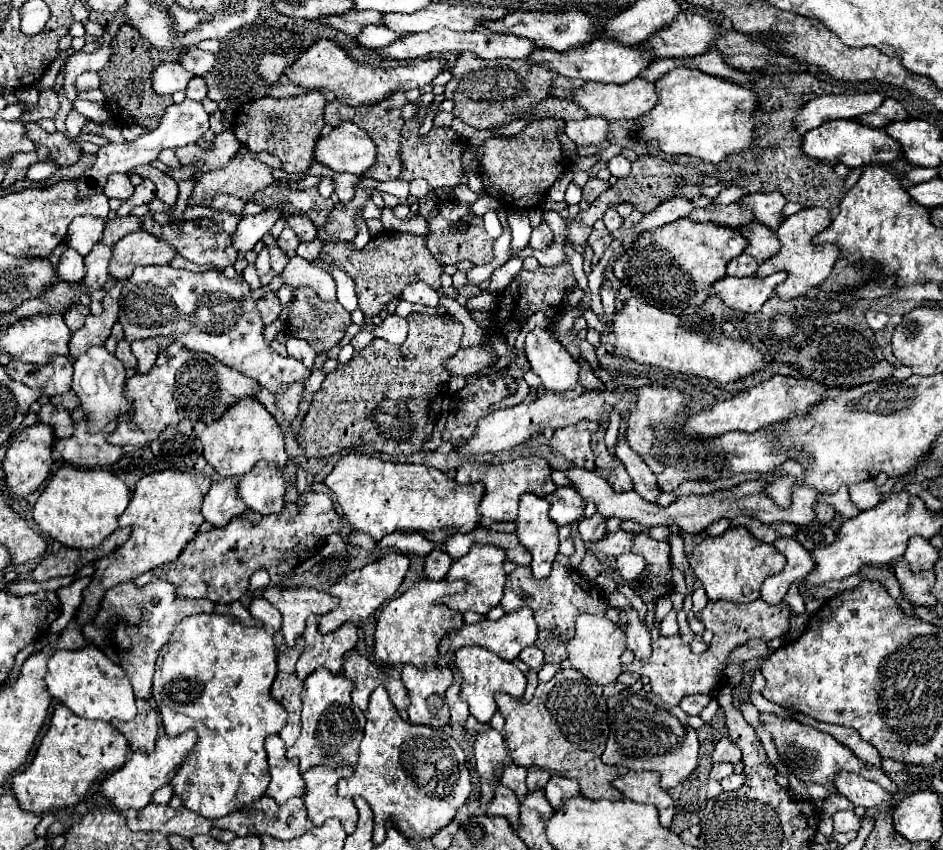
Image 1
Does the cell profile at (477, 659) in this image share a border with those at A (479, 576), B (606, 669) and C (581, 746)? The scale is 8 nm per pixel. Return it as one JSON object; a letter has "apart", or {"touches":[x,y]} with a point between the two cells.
{"A":"apart","B":"apart","C":{"touches":[505,693]}}

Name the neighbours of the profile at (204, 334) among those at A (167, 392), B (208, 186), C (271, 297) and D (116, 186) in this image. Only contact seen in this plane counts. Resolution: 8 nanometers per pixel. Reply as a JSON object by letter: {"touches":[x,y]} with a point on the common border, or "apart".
{"A":{"touches":[218,360]},"B":"apart","C":{"touches":[259,313]},"D":"apart"}

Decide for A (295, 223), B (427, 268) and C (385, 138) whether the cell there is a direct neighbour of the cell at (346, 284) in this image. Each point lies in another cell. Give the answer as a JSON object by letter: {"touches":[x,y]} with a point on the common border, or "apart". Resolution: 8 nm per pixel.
{"A":"apart","B":{"touches":[349,277]},"C":"apart"}

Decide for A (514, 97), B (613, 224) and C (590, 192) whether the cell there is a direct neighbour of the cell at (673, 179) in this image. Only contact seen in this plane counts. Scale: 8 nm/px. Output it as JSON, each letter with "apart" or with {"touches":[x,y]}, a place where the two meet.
{"A":"apart","B":{"touches":[606,211]},"C":{"touches":[601,194]}}

